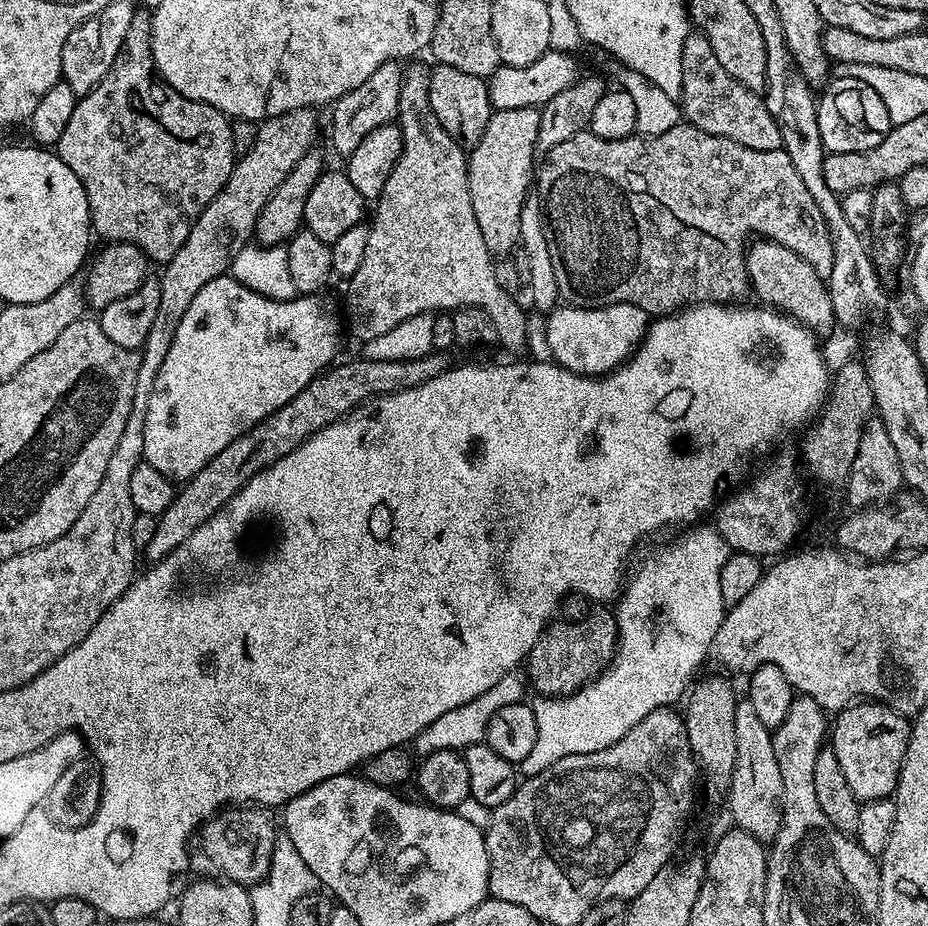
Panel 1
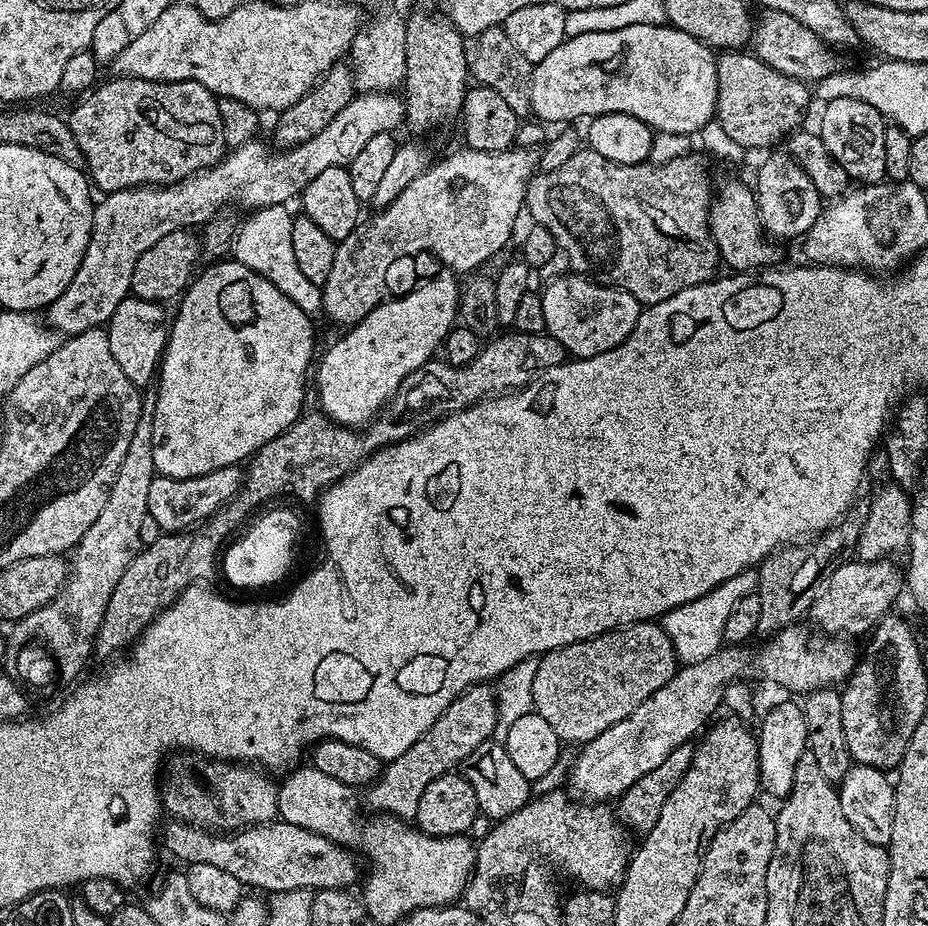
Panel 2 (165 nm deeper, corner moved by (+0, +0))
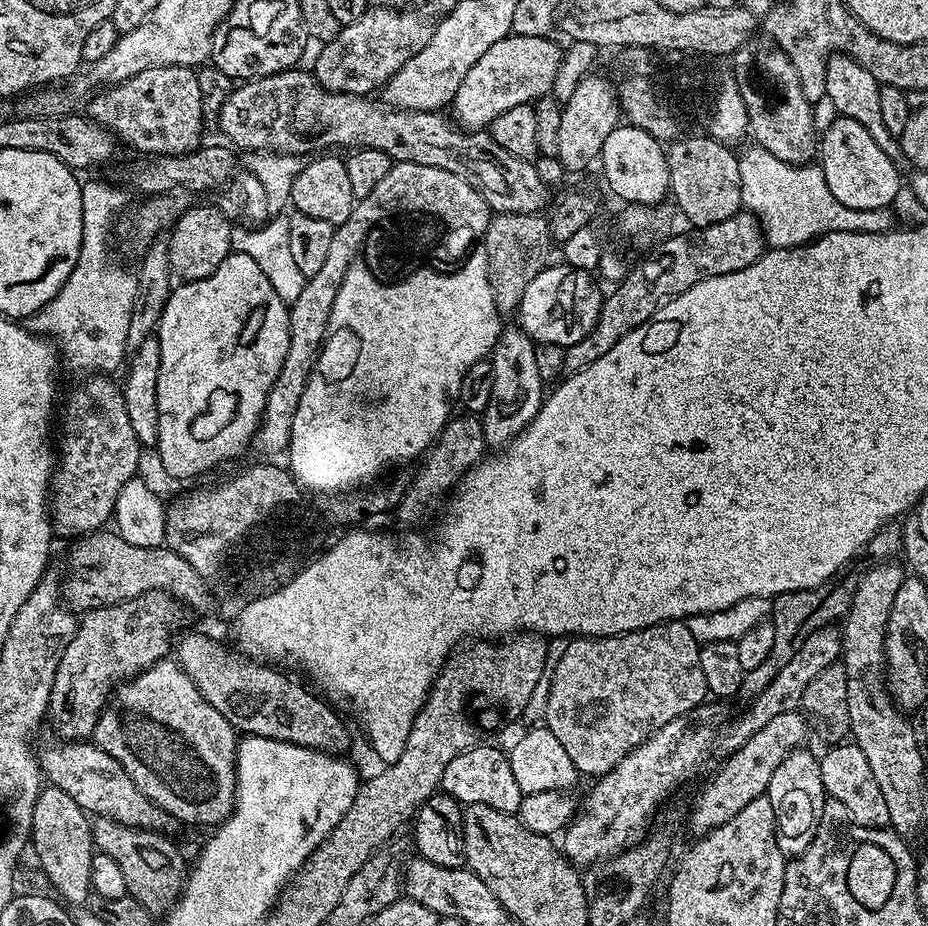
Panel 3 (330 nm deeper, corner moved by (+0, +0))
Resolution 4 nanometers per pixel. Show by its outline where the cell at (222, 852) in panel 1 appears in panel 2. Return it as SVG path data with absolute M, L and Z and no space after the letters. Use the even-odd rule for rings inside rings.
M177 751L167 757L162 768L162 808L165 813L177 808L177 813L186 814L187 819L198 828L207 828L217 834L232 834L253 824L270 824L277 819L280 797L277 785L267 780L269 777L255 767L239 762L213 760L201 756L199 752Z

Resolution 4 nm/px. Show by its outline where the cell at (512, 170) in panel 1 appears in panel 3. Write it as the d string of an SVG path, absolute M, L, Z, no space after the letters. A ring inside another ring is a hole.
M519 326L506 328L499 333L496 347L490 353L494 394L490 394L490 406L486 406L486 410L482 413L484 443L492 450L507 448L519 437L522 430L530 426L530 422L544 405L546 395L544 379L538 374L537 345L523 328Z

